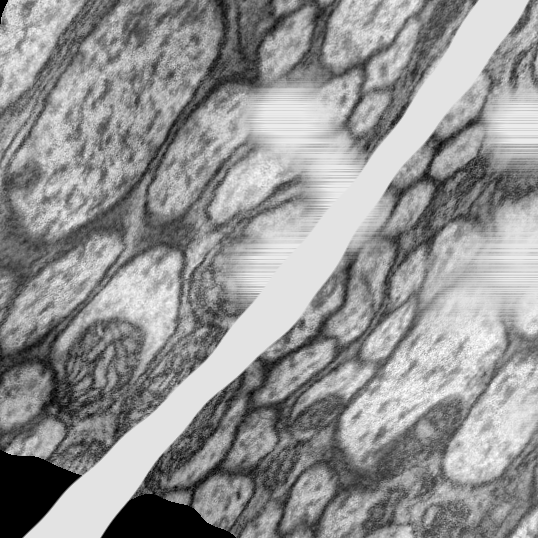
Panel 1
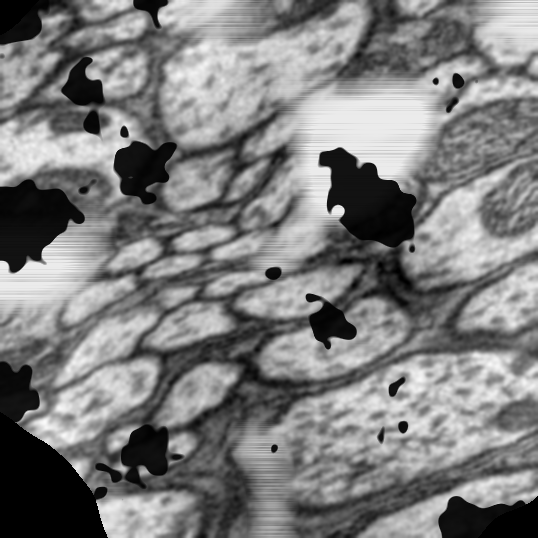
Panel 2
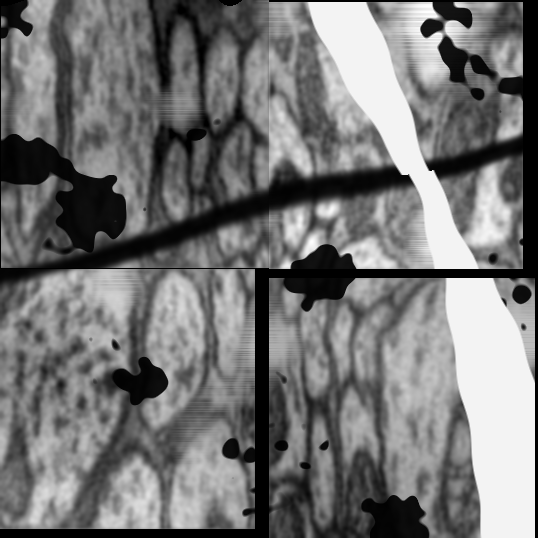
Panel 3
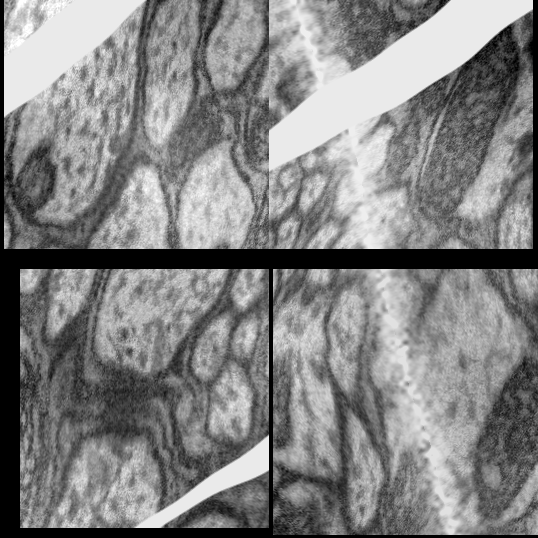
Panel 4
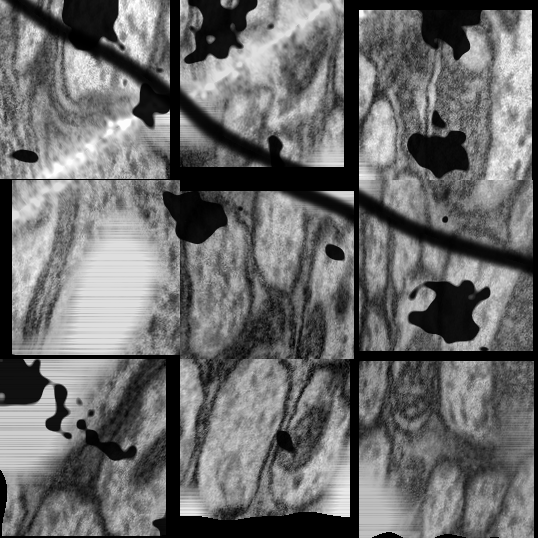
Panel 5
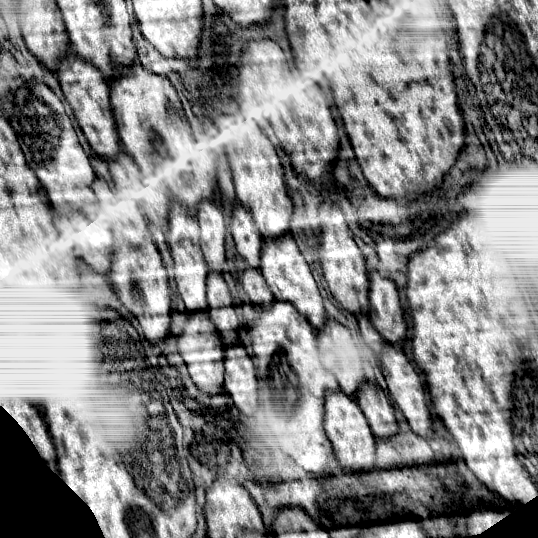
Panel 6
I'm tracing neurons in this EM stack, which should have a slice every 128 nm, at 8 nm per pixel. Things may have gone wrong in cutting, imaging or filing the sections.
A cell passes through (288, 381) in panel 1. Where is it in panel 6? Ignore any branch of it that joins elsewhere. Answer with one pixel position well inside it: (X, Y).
(86, 92)

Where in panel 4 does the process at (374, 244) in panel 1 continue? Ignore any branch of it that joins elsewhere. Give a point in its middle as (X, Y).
(345, 334)

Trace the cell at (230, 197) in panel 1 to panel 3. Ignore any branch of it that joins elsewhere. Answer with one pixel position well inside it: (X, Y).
(229, 299)

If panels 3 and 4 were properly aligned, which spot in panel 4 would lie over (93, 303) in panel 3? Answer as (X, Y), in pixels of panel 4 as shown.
(125, 513)

